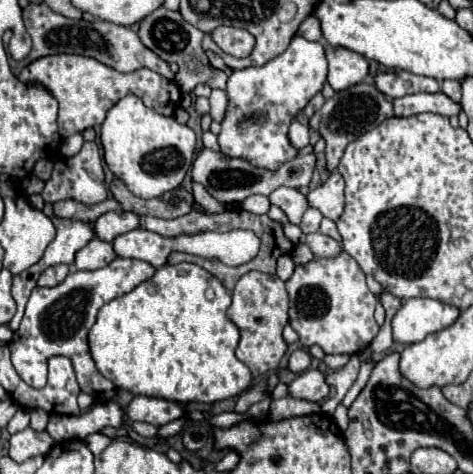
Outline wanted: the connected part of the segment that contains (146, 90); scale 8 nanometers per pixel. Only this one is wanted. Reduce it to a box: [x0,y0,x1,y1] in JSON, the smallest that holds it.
[18,55,180,139]

